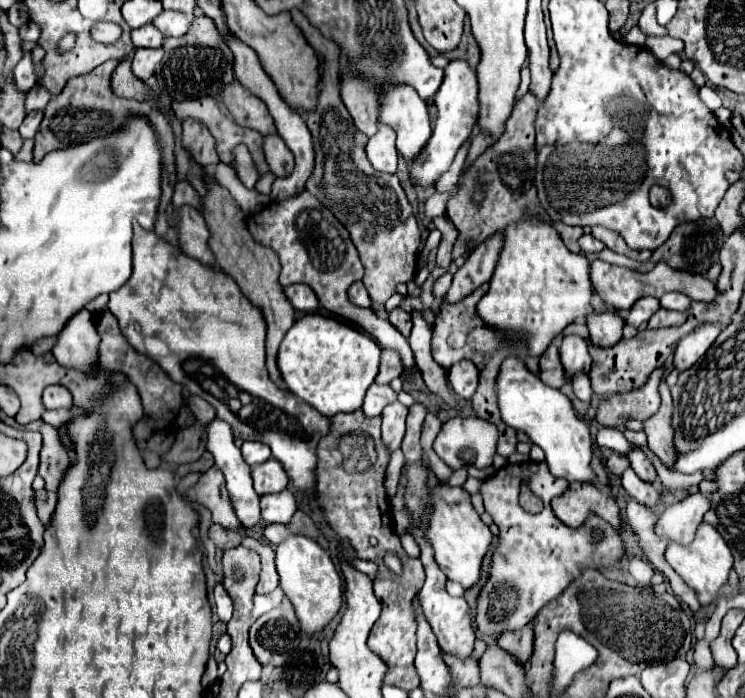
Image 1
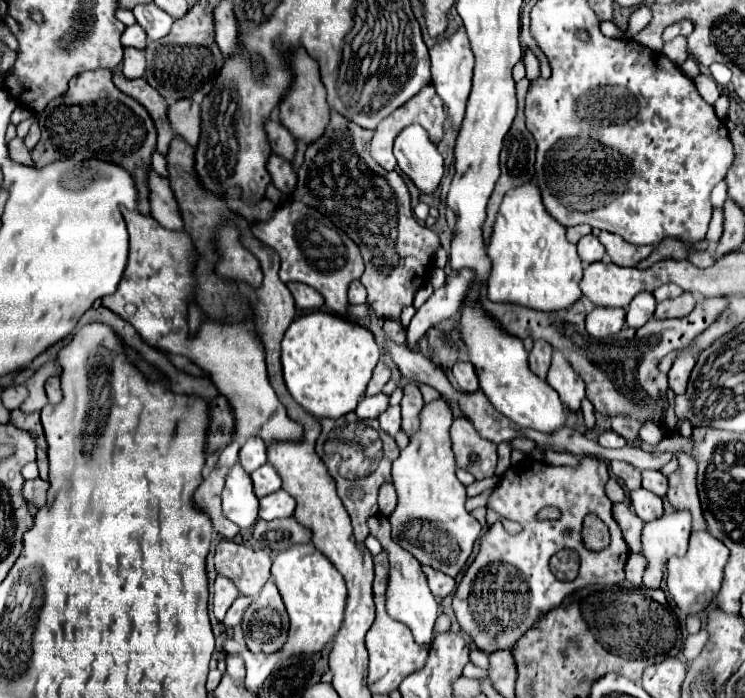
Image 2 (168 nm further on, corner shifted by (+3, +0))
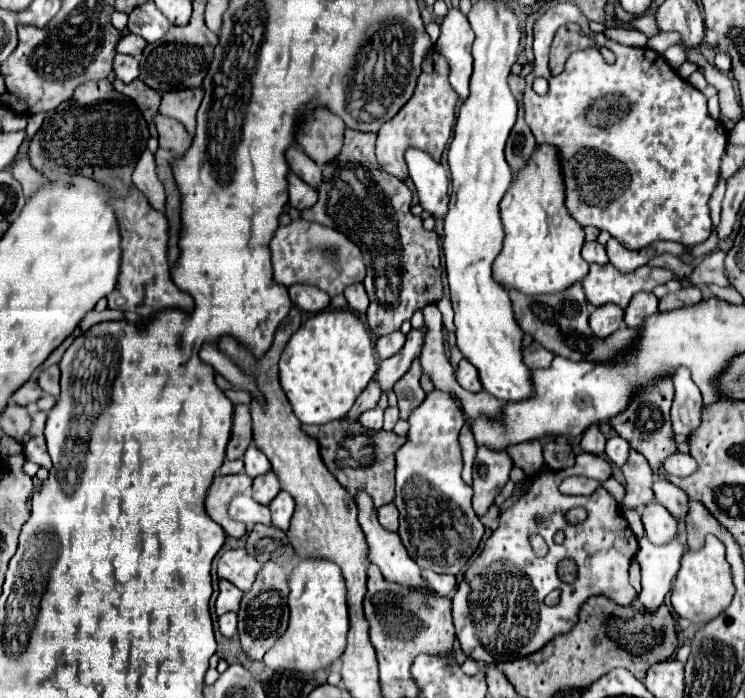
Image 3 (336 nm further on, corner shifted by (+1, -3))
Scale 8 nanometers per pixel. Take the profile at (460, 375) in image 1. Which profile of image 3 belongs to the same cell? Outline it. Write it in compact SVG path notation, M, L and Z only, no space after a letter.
M460 360L460 366L456 370L456 378L458 378L460 386L470 390L470 392L480 392L482 390L482 384L480 384L480 378L478 378L478 370L468 360Z

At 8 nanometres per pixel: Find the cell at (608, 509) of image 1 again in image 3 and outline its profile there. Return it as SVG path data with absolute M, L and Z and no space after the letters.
M560 438L558 442L544 444L544 462L550 470L564 470L574 464L574 452L570 444L564 438Z

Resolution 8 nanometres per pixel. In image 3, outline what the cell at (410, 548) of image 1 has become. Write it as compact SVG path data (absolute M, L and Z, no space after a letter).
M423 569L422 576L428 580L436 596L452 596L456 590L456 578L448 574L436 574L432 570Z

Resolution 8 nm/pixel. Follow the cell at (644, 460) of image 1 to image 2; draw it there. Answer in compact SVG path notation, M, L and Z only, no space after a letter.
M642 471L642 487L650 489L658 497L666 497L668 489L668 477L662 475L660 471Z

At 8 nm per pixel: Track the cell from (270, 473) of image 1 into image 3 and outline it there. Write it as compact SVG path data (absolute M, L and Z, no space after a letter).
M270 470L258 478L254 478L254 484L252 484L252 498L260 504L270 504L276 494L280 492L280 480L278 476Z

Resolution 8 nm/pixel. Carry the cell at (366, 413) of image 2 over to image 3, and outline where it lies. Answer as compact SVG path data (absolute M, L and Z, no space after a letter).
M376 406L376 408L370 408L366 412L360 414L360 424L364 428L370 428L370 430L380 430L382 428L382 416L384 416L384 408Z

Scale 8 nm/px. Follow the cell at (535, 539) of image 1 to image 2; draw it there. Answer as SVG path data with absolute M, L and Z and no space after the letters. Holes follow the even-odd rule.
M582 457L576 467L552 467L544 461L528 459L524 463L512 465L504 473L500 485L488 501L488 507L504 519L522 523L524 531L518 535L508 535L502 527L502 521L494 523L480 539L478 555L466 569L452 599L452 607L462 631L478 649L484 653L494 653L498 649L514 647L516 641L528 629L532 629L538 617L542 617L542 613L562 605L562 601L576 589L596 583L618 585L624 581L624 565L630 549L612 517L610 499L604 493L608 479L608 465L598 457ZM548 505L560 509L560 519L536 521L536 513ZM588 513L596 513L610 527L612 547L594 553L584 547L582 521ZM566 547L576 549L580 555L580 573L570 583L558 581L548 569L550 557Z

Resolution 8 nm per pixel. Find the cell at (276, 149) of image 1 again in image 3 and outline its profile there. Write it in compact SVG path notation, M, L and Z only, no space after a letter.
M294 172L288 174L288 194L290 194L290 206L296 210L304 210L316 204L316 190L308 186L304 180L300 180Z

